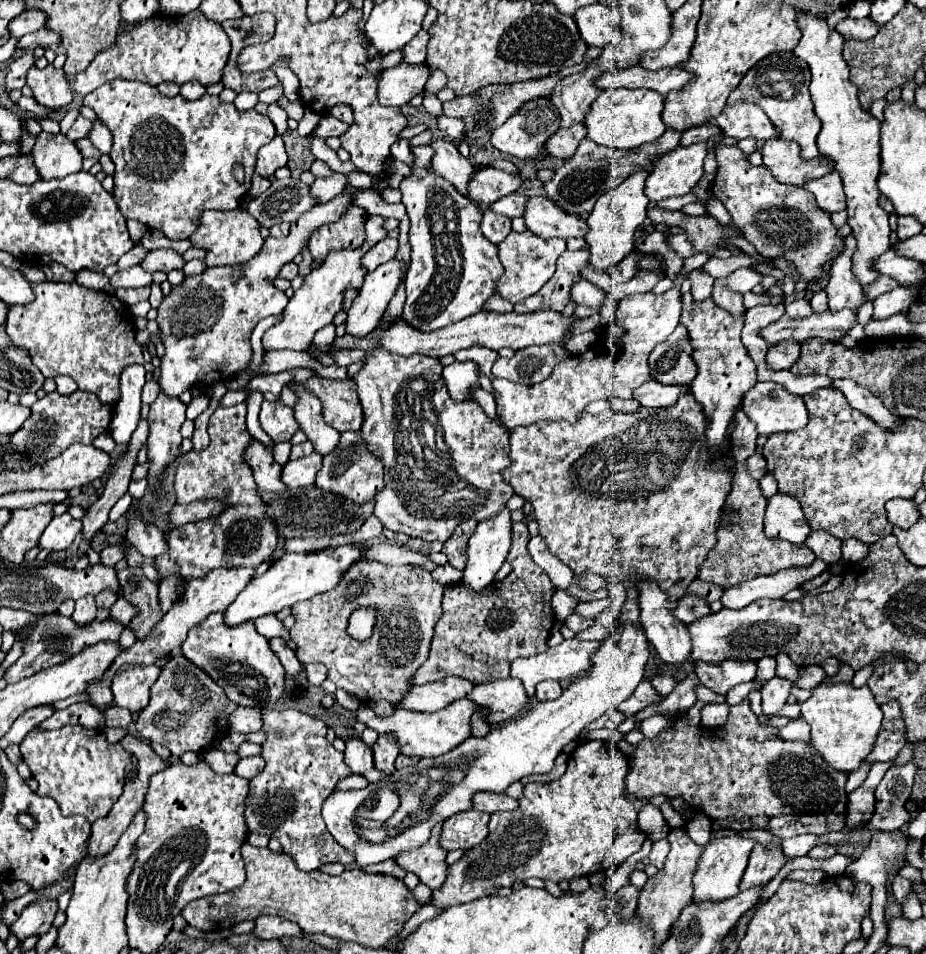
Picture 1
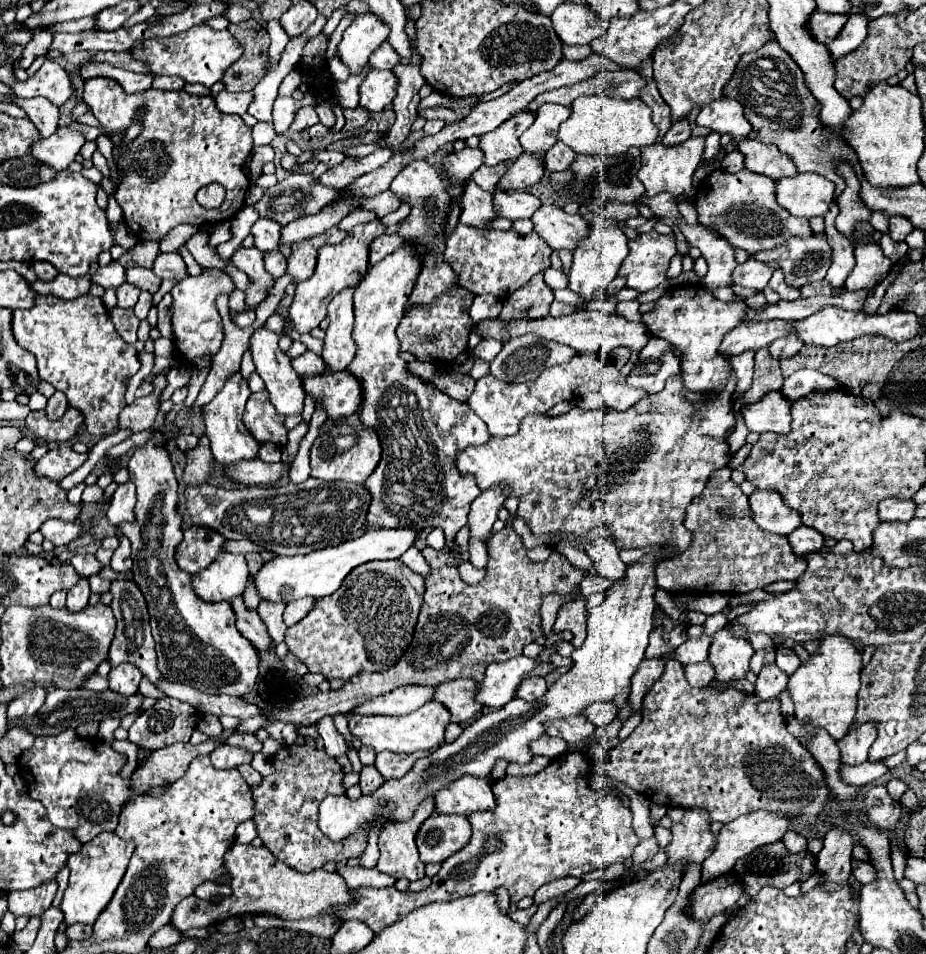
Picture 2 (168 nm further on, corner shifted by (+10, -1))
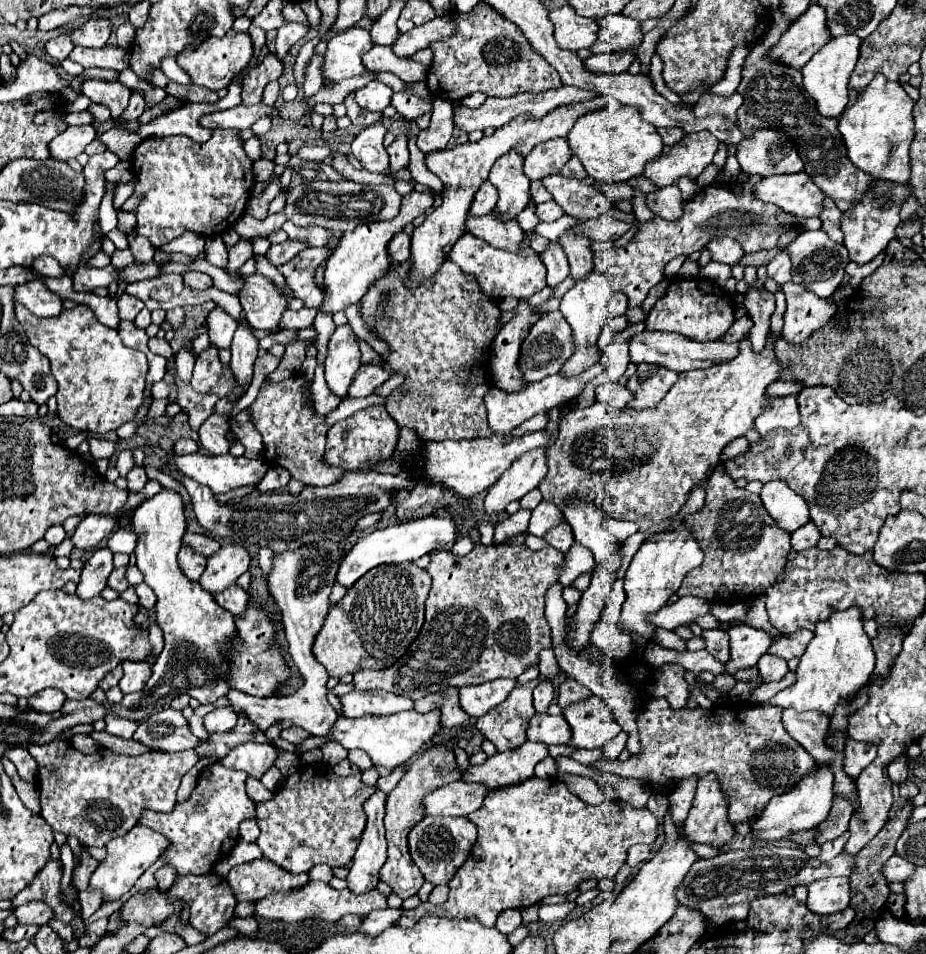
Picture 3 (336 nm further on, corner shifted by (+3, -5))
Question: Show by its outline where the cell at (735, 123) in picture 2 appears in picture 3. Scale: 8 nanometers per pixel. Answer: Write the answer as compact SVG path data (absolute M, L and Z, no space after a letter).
M703 94L701 100L693 106L693 114L697 118L703 118L707 114L721 114L725 118L737 120L735 112L743 104L741 94L731 94L731 96L717 96L717 94Z

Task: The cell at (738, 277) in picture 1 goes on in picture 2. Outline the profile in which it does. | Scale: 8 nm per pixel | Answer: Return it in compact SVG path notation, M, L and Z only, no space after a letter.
M746 260L744 264L740 264L734 272L732 272L732 280L738 286L744 288L754 288L754 290L764 290L768 286L768 280L772 276L772 268L768 264L762 262L754 262L754 260Z

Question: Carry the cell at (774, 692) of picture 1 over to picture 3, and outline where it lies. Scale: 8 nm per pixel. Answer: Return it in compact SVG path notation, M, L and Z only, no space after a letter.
M763 654L763 658L759 658L757 662L757 668L759 668L759 674L765 678L765 682L777 682L789 672L787 660L775 658L771 654Z

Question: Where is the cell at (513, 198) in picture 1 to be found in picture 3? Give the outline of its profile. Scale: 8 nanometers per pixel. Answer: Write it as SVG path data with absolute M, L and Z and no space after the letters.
M545 202L545 204L539 204L537 206L537 216L543 220L543 222L553 222L557 218L563 216L563 208L557 204L557 202Z

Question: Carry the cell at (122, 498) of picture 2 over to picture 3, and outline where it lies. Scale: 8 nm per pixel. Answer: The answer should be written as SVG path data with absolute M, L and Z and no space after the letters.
M133 466L131 472L127 474L127 482L129 482L129 486L127 486L129 492L139 492L145 486L145 482L147 482L145 470L141 466Z

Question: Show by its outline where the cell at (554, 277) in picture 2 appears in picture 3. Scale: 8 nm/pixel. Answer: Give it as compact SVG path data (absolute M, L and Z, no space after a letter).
M559 240L549 242L545 252L541 252L541 258L547 268L547 284L549 286L557 286L559 282L563 282L567 278L569 264L567 264L567 256L565 256L563 248L559 246Z

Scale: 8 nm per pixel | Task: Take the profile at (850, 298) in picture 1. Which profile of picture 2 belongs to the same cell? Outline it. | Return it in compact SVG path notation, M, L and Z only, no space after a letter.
M832 204L828 214L824 214L826 238L828 238L828 244L832 248L832 266L826 274L826 280L830 282L832 288L844 288L848 274L854 270L854 246L848 238L844 238L836 230L836 226L834 226L836 216L838 216L838 206Z

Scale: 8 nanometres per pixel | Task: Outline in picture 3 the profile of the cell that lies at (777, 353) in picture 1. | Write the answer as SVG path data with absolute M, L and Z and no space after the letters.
M789 282L781 290L787 298L787 312L783 316L783 340L791 344L807 340L817 328L827 324L837 314L837 306L833 302L811 294L805 286Z

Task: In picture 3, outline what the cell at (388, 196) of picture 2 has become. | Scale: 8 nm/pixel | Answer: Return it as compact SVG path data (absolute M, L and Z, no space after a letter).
M309 180L301 182L295 188L289 188L289 198L285 204L287 220L291 220L295 226L321 226L327 230L339 230L339 232L351 232L363 222L375 222L375 220L389 220L397 216L401 206L401 196L393 188L393 184L349 184L347 182L329 182L329 180Z

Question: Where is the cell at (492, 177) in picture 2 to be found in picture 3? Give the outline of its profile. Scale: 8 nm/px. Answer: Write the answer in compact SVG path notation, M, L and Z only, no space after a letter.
M483 182L483 186L479 188L479 192L475 194L475 198L471 202L469 216L485 216L493 210L495 204L497 204L497 190L493 188L493 184Z

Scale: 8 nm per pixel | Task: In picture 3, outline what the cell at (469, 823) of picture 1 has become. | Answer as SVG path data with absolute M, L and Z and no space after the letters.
M425 816L409 832L409 854L415 866L423 872L423 878L433 886L439 886L447 884L455 876L455 870L459 870L459 866L467 860L467 854L475 844L475 838L477 838L477 828L475 824L469 822L469 818Z

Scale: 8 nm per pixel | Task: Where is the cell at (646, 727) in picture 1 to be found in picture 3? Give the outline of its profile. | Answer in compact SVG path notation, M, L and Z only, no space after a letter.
M596 748L593 750L576 750L569 757L582 764L591 764L603 760L602 748Z

